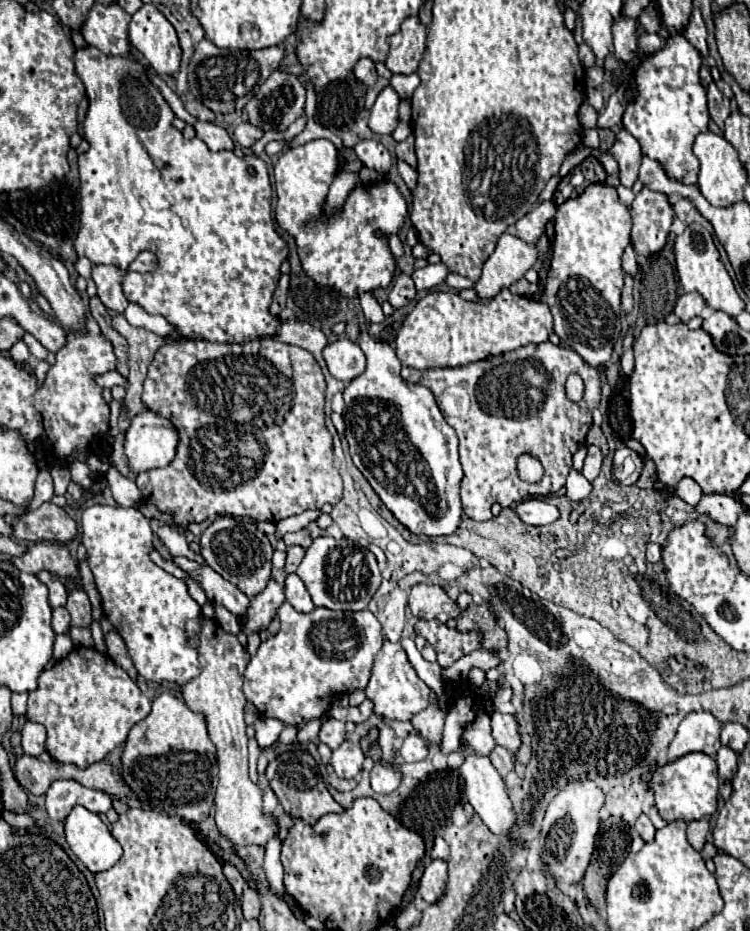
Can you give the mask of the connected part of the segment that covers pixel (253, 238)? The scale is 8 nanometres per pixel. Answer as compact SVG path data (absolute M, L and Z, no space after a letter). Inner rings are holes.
M95 47L77 49L75 53L75 71L79 79L85 85L87 97L89 97L89 111L83 123L85 139L89 143L89 151L79 155L79 175L81 175L81 227L75 239L75 251L79 257L87 257L93 261L93 265L117 265L121 269L127 269L129 263L141 253L141 251L153 251L157 255L157 269L153 273L133 273L129 271L123 281L123 293L131 303L141 305L147 313L163 315L171 325L175 325L175 333L179 337L187 339L207 339L215 343L243 343L247 339L261 339L265 335L275 335L279 329L279 317L269 313L269 305L273 299L273 291L277 287L277 281L281 277L281 261L287 257L289 247L285 239L279 237L275 229L273 215L271 215L271 197L273 189L269 183L269 173L265 161L261 161L257 155L237 157L233 151L219 151L211 153L207 145L201 139L185 139L179 129L171 125L175 119L175 113L159 93L159 89L147 79L145 75L145 63L137 61L135 57L107 57L99 53ZM245 167L253 167L257 175L249 175Z

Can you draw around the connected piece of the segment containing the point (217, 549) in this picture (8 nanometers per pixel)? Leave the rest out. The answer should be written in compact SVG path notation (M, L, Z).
M217 517L201 535L201 555L205 563L215 569L229 583L239 587L247 597L257 595L265 589L271 579L271 557L273 547L265 533L257 529L253 519L249 517Z

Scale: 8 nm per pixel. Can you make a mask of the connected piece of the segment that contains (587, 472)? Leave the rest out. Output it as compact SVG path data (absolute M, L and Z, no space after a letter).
M589 445L587 447L587 457L585 457L585 465L583 465L583 477L587 481L593 481L597 475L599 475L599 469L601 469L601 461L603 461L603 455L601 455L601 449L595 447L595 445Z

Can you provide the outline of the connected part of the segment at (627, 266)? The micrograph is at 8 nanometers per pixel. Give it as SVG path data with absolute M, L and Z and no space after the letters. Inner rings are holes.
M627 245L625 247L625 253L623 253L623 269L625 269L625 273L629 273L631 277L635 277L637 275L637 259L635 259L635 251L633 251L633 247L631 245Z

